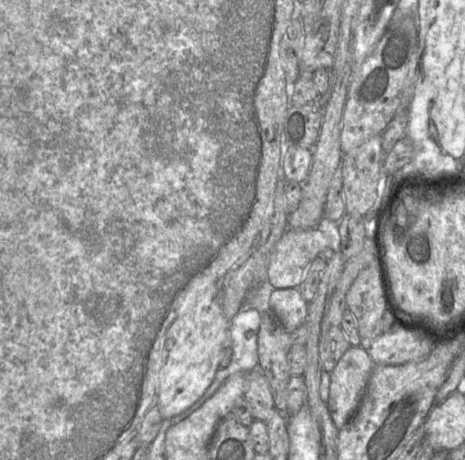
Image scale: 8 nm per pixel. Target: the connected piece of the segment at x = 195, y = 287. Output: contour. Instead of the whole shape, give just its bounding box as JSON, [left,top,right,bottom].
[157,275,231,419]

